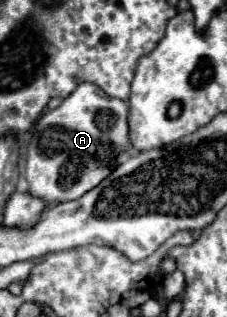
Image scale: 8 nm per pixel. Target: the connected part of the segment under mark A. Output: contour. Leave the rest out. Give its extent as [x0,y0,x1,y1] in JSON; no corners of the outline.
[26,83,128,205]

